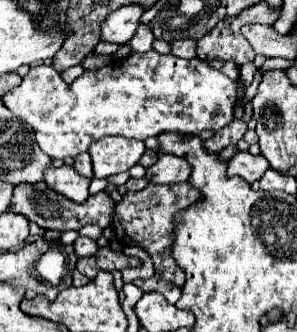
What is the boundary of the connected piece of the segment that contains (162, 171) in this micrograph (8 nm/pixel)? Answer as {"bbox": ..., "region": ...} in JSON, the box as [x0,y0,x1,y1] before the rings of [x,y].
{"bbox":[146,154,190,184],"region":[[[160,154],[158,162],[148,168],[146,180],[152,184],[180,184],[190,176],[190,166],[184,158],[174,154]]]}

